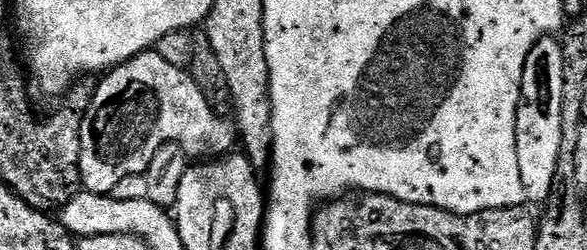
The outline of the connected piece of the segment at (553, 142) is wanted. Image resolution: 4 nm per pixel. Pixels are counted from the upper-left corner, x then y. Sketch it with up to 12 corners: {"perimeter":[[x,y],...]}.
{"perimeter":[[540,39],[517,110],[519,177],[542,204],[563,145],[561,39]]}

